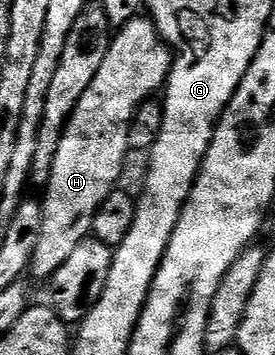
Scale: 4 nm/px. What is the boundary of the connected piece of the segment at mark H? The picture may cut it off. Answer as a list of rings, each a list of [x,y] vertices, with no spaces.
[[[145,16],[135,17],[113,34],[108,55],[104,55],[104,64],[100,71],[96,71],[96,79],[92,79],[88,91],[80,95],[80,103],[76,103],[74,114],[66,124],[66,130],[60,139],[60,151],[56,151],[56,163],[52,163],[50,178],[44,186],[46,197],[41,198],[44,223],[40,226],[40,239],[36,242],[36,251],[32,254],[32,263],[28,270],[31,278],[34,276],[36,280],[45,282],[67,261],[68,255],[72,255],[76,243],[91,236],[90,228],[96,219],[96,211],[100,203],[104,203],[104,199],[108,199],[110,192],[116,188],[124,155],[131,148],[128,131],[134,112],[138,110],[138,106],[151,100],[157,89],[159,92],[165,86],[171,64],[170,46],[158,34],[153,21]]]

